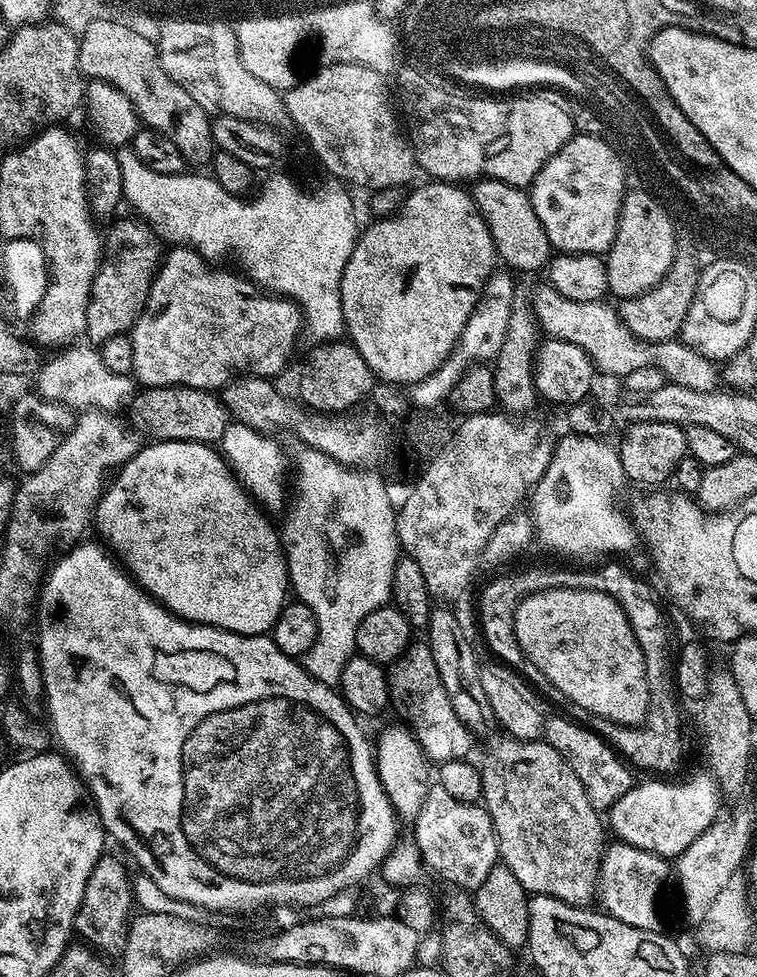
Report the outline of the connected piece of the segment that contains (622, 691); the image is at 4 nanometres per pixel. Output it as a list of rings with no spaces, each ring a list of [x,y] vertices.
[[[586,588],[536,592],[521,600],[514,618],[514,630],[525,656],[546,674],[550,683],[562,690],[568,704],[582,706],[582,710],[590,710],[590,714],[598,714],[621,726],[645,723],[651,696],[646,662],[627,614],[614,598]]]

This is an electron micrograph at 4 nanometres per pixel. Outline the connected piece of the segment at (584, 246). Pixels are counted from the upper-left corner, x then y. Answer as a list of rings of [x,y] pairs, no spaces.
[[[573,135],[571,140],[551,156],[542,166],[542,170],[533,178],[530,195],[534,214],[538,214],[538,222],[546,230],[546,238],[550,238],[556,252],[595,252],[607,253],[614,242],[614,234],[618,230],[620,204],[626,191],[626,165],[620,160],[618,153],[609,149],[607,142],[599,135]]]

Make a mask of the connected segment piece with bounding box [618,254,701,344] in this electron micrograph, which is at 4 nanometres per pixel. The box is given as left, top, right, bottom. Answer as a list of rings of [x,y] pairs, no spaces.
[[[678,254],[670,270],[648,292],[619,301],[620,321],[635,334],[636,339],[649,340],[652,344],[659,340],[679,337],[680,328],[690,310],[690,302],[696,293],[696,283],[700,281],[700,274],[701,269],[695,259],[692,261],[690,257]]]

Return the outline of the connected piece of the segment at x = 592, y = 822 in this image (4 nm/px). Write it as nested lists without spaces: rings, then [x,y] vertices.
[[[503,739],[493,746],[480,773],[484,787],[482,804],[494,822],[500,860],[532,896],[553,896],[575,908],[588,908],[591,900],[595,901],[598,896],[600,862],[606,847],[606,824],[600,821],[603,820],[601,813],[590,806],[590,798],[586,798],[578,774],[570,770],[566,758],[562,758],[554,746],[545,744],[543,739]]]

